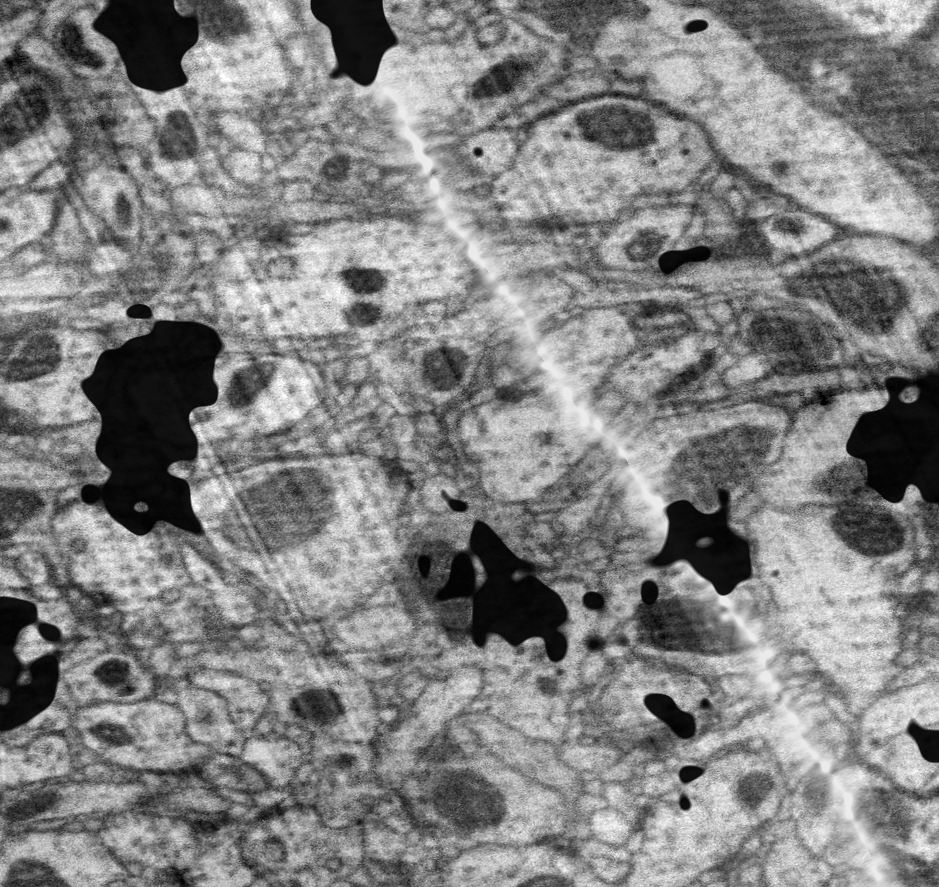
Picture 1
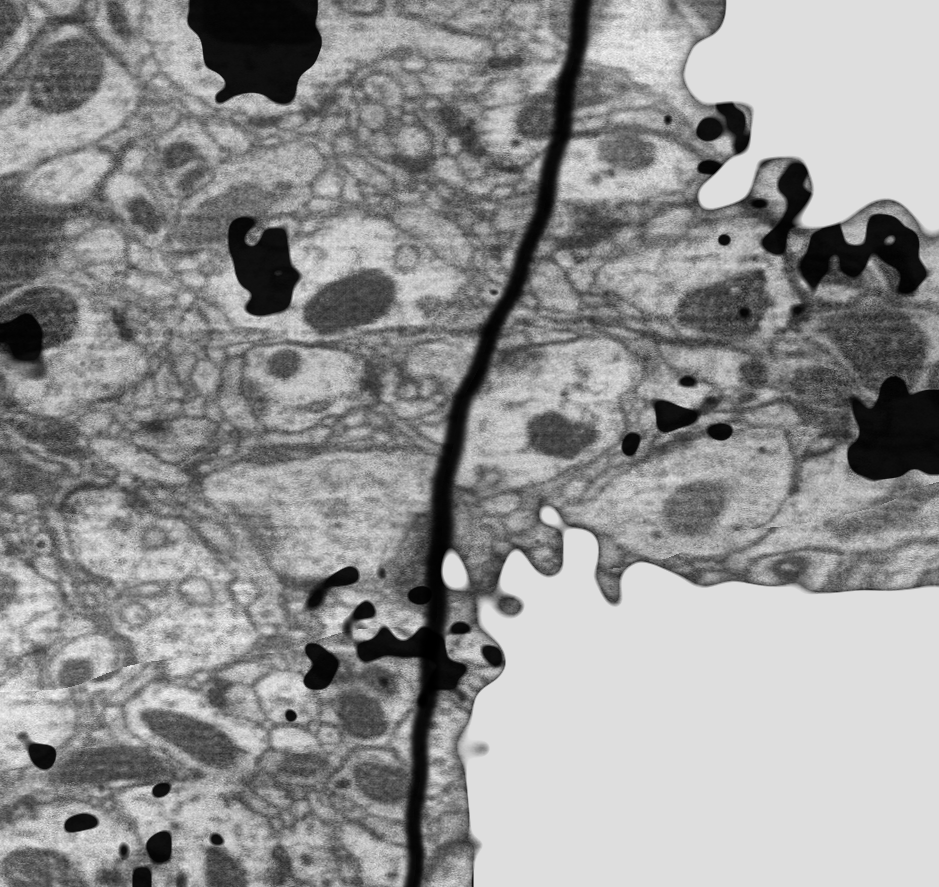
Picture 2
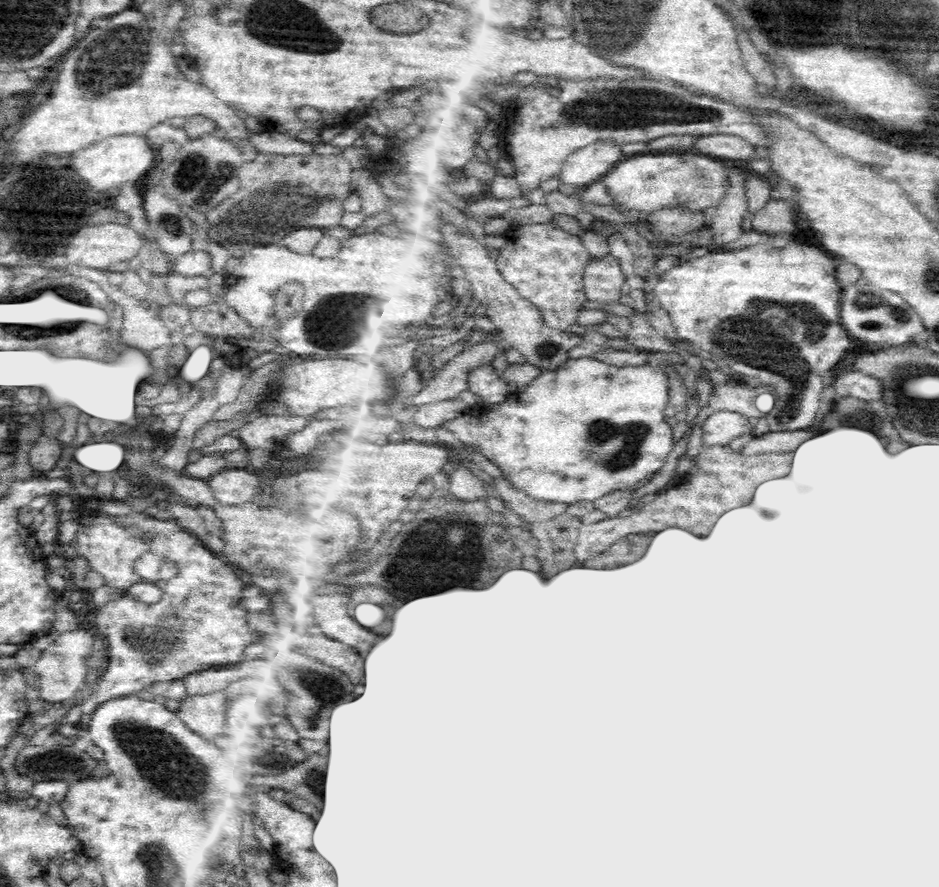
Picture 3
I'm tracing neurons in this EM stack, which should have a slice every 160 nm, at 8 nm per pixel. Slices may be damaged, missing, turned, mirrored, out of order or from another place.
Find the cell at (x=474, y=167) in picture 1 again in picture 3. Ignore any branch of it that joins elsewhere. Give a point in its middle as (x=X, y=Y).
(x=583, y=168)

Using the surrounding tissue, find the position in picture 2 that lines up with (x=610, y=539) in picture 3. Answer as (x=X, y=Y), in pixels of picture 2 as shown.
(x=576, y=520)

